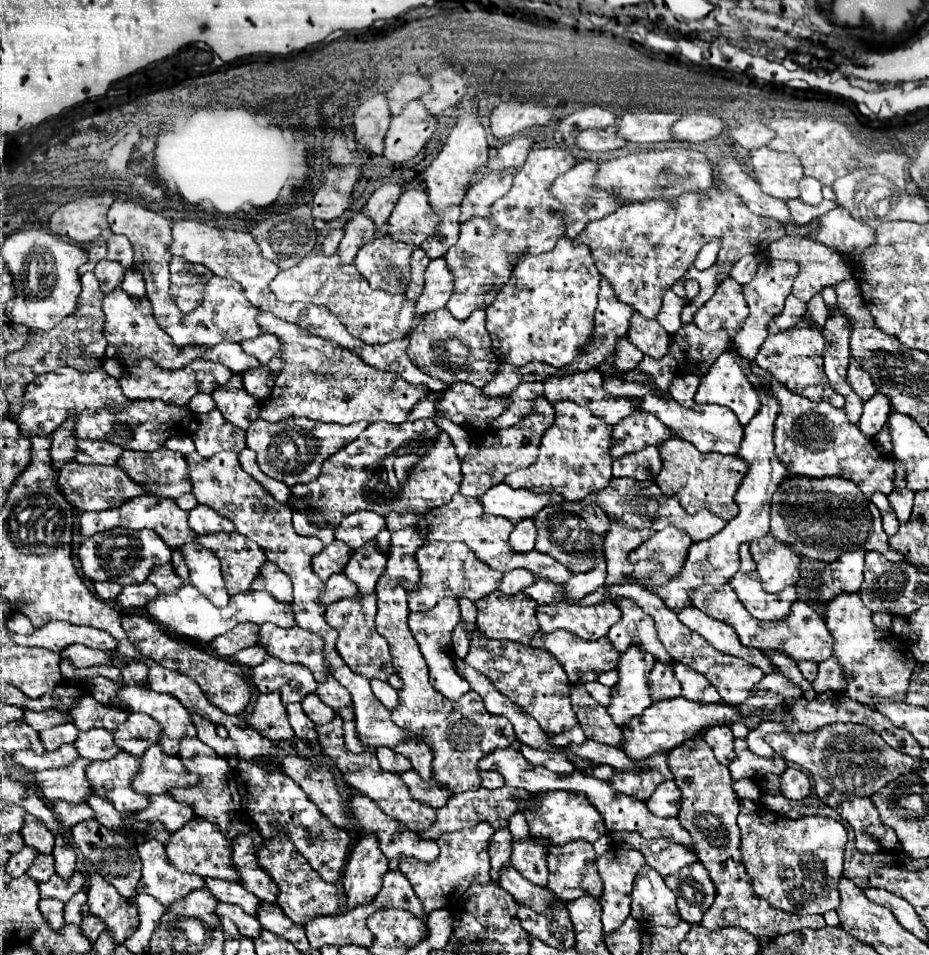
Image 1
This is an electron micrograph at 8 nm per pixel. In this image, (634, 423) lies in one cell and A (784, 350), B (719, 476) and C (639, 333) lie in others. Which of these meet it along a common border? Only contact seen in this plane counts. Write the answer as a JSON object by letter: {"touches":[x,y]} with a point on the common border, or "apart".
{"A":"apart","B":{"touches":[668,440]},"C":"apart"}

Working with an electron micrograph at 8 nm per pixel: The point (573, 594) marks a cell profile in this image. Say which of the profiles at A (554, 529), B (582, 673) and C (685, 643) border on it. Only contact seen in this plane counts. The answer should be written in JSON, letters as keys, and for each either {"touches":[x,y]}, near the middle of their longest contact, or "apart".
{"A":{"touches":[590,569]},"B":"apart","C":{"touches":[590,592]}}

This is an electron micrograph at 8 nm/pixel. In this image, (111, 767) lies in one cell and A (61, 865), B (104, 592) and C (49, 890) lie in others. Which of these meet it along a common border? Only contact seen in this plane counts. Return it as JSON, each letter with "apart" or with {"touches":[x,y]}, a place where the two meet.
{"A":"apart","B":"apart","C":"apart"}

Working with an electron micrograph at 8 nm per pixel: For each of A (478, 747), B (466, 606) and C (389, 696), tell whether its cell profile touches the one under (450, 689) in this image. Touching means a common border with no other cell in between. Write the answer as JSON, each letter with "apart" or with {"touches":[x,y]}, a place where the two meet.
{"A":{"touches":[427,666]},"B":{"touches":[459,609]},"C":"apart"}

